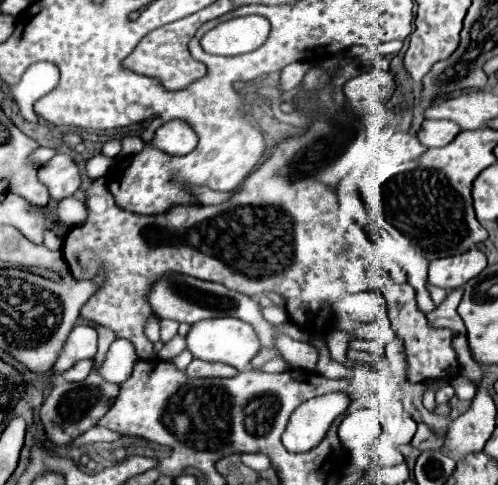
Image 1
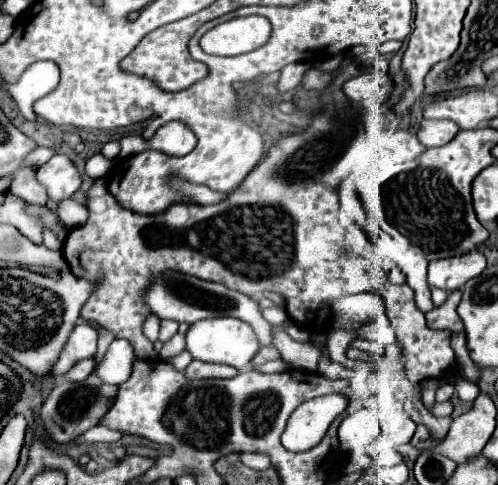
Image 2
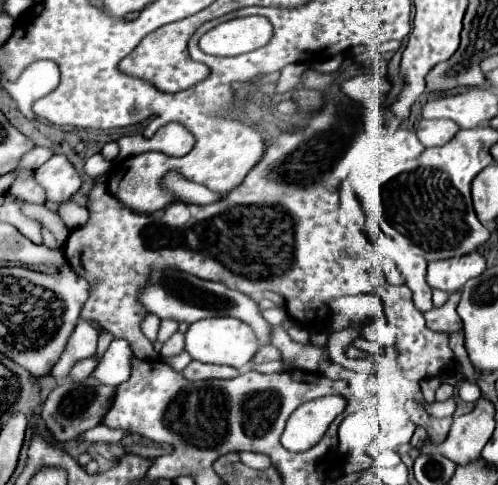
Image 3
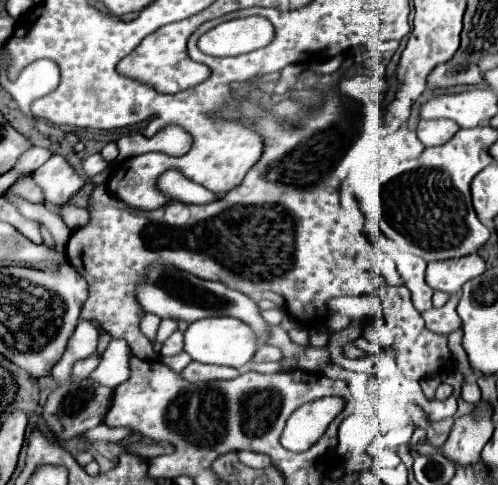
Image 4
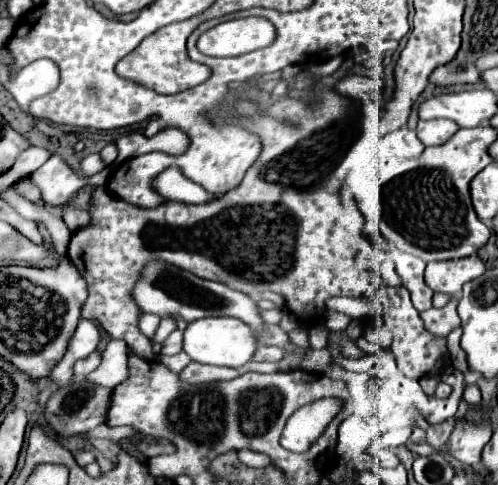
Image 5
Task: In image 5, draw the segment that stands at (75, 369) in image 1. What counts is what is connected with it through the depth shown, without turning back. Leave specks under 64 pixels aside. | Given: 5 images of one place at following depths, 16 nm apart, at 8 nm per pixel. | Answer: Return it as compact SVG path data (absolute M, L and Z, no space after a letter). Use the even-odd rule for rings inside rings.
M96 350L88 358L82 358L74 364L74 376L88 376L92 370L96 370L102 362L102 352Z

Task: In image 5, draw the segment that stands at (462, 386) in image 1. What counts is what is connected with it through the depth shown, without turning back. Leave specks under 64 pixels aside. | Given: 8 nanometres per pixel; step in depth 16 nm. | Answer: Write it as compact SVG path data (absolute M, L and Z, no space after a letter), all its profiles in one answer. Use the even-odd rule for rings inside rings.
M468 384L464 390L463 399L466 402L473 403L475 406L479 406L482 402L482 396L479 387L475 384Z

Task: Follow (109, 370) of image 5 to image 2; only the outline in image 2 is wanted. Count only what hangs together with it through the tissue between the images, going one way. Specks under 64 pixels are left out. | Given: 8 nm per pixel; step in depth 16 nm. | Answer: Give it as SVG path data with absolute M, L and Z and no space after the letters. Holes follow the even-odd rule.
M115 339L109 346L104 359L96 369L96 376L104 380L104 384L118 386L130 378L134 350L124 339Z

